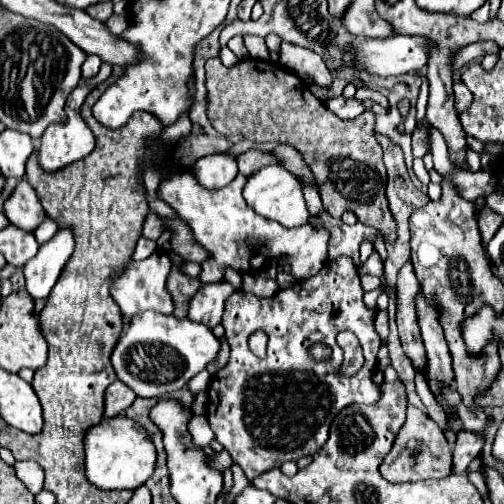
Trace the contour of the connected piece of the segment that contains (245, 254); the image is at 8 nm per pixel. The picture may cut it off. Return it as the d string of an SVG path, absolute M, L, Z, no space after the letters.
M181 171L161 181L157 189L159 199L163 199L179 215L179 219L189 225L195 241L209 253L209 257L201 263L201 285L225 281L225 269L235 269L243 275L249 269L256 271L263 268L271 259L277 259L281 265L289 265L295 279L309 279L317 275L327 261L329 231L325 227L315 229L311 223L287 229L275 221L259 217L243 201L245 183L247 177L239 175L231 185L213 191L203 187L191 171Z

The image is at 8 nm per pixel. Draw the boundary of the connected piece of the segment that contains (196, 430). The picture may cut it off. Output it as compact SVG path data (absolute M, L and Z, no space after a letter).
M195 415L195 417L191 417L191 421L189 421L189 431L191 431L193 443L195 443L197 447L204 448L207 443L213 441L213 433L211 433L211 427L207 425L207 417L205 417L205 415Z

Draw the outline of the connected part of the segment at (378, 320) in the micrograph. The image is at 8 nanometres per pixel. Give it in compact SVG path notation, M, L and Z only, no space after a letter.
M377 311L375 313L375 331L379 333L379 337L385 341L389 335L389 325L387 325L387 311Z

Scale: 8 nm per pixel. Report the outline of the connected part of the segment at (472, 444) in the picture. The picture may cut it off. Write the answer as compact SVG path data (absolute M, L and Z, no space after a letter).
M463 433L457 435L455 449L453 449L453 473L465 473L469 463L481 453L483 437L475 433Z

